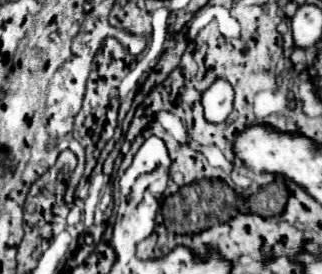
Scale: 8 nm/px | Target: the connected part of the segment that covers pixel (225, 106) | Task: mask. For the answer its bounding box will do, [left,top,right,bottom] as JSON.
[201,79,233,124]

